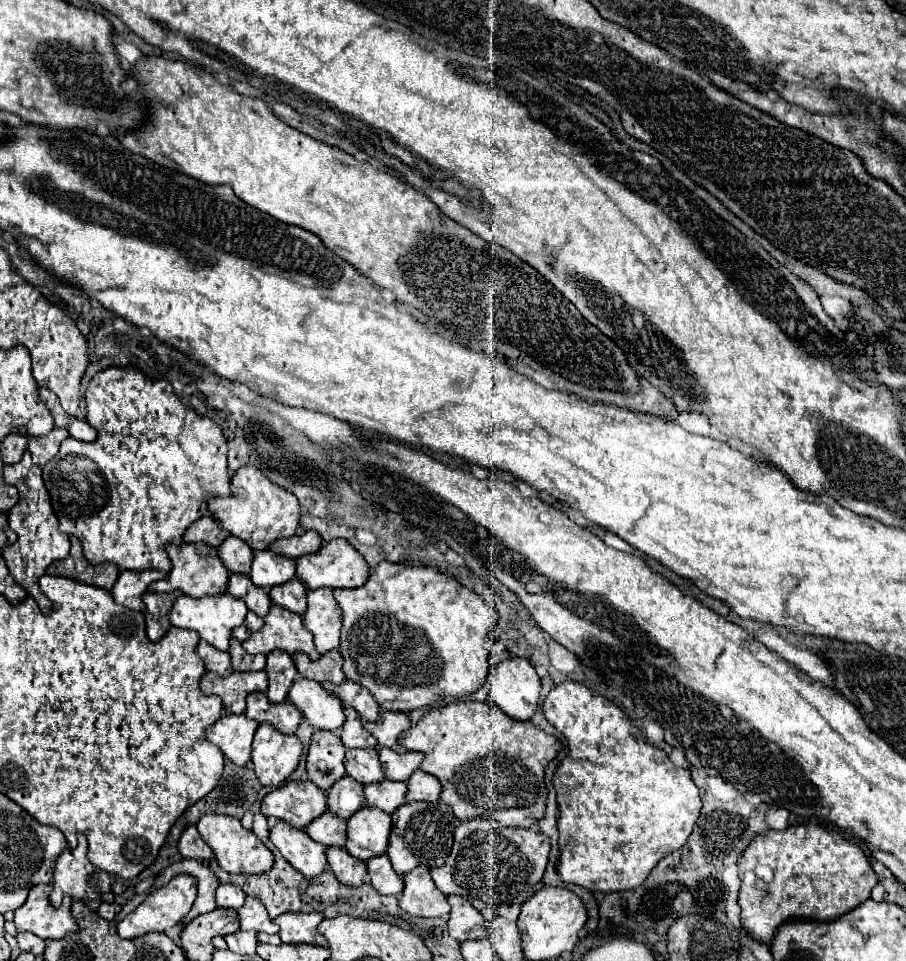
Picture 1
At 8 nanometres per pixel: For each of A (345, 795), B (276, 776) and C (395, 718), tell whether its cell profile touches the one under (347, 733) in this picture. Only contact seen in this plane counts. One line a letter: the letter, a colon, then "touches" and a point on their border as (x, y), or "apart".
A: apart
B: apart
C: touches (371, 734)

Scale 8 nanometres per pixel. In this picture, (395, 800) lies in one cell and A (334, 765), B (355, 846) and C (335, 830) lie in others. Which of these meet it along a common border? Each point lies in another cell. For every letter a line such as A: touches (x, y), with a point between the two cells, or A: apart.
A: apart
B: touches (379, 809)
C: apart

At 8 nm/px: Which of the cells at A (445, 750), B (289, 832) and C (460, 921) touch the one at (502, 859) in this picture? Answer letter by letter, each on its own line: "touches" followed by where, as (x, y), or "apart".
A: touches (498, 821)
B: apart
C: touches (467, 898)

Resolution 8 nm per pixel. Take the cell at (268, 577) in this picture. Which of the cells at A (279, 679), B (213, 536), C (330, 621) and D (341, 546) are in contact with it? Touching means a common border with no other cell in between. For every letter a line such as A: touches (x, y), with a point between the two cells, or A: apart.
A: apart
B: apart
C: apart
D: touches (295, 567)

